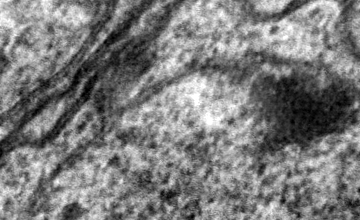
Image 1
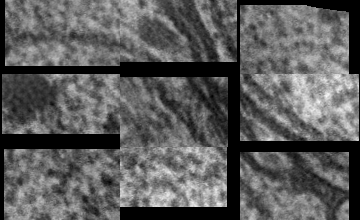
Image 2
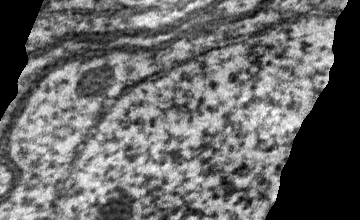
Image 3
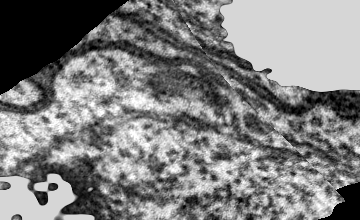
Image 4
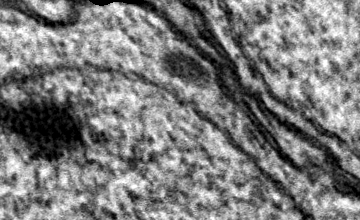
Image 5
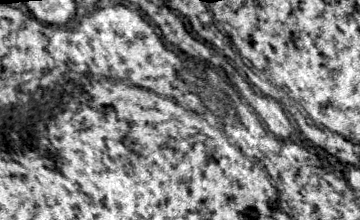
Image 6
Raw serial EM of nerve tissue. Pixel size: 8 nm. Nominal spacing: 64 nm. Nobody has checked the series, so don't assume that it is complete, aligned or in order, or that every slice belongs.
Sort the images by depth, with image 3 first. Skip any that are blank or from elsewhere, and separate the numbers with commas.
3, 2, 5, 4, 1, 6

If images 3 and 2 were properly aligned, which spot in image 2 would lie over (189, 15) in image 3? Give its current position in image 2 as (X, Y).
(245, 100)

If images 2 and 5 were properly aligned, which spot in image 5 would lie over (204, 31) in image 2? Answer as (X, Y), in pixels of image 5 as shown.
(225, 54)

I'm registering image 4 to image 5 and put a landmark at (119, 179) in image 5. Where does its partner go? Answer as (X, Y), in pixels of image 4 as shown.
(151, 217)

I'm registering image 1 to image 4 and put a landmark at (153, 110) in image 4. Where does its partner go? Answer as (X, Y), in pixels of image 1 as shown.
(174, 69)

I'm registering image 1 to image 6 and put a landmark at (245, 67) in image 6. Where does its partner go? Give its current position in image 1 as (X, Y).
(79, 62)

